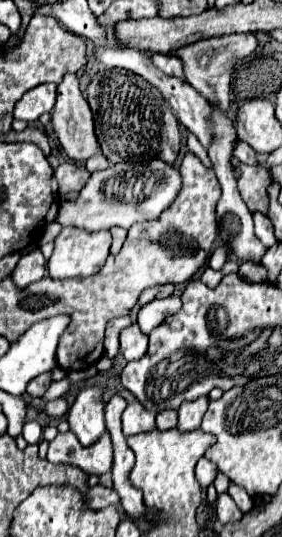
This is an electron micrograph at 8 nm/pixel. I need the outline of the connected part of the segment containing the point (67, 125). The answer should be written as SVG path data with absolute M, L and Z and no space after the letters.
M67 75L63 79L63 83L59 83L57 87L57 103L53 107L53 117L51 117L53 129L57 133L57 139L61 143L61 147L65 149L65 153L77 161L77 163L85 163L91 155L99 153L99 141L95 137L95 127L93 127L93 115L91 115L91 107L85 99L85 95L79 89L77 77L75 75Z

